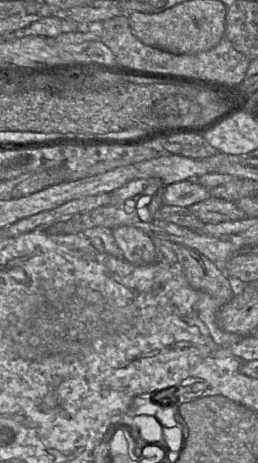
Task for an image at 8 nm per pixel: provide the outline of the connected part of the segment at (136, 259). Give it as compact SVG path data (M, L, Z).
M133 226L112 229L122 258L134 265L149 265L156 262L154 243L151 237Z

